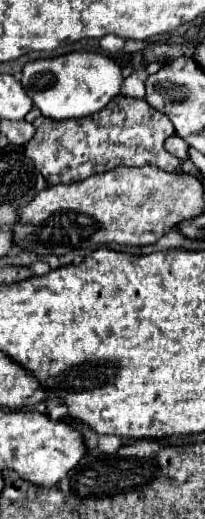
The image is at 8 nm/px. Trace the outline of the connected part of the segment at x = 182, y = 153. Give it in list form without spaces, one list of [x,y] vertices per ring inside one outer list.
[[[169,136],[167,140],[165,140],[165,150],[169,152],[169,154],[173,154],[173,156],[179,156],[181,160],[185,160],[187,158],[187,144],[179,138],[179,136]]]

